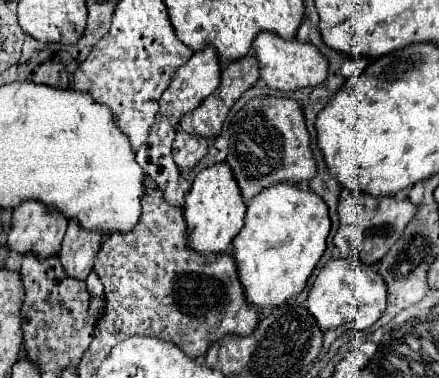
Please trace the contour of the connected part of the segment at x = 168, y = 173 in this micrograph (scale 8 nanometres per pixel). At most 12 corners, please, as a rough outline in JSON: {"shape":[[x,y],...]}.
{"shape":[[211,47],[173,73],[137,163],[173,207],[185,205],[171,143],[181,117],[219,85]]}

